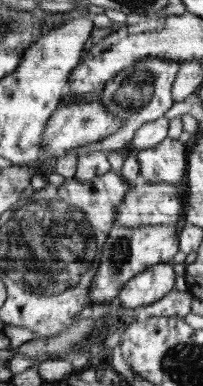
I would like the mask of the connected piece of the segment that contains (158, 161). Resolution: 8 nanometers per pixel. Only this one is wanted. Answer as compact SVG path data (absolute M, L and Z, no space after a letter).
M164 137L156 145L135 151L141 183L170 183L178 187L187 172L187 151L179 139Z

